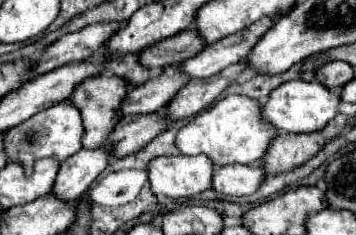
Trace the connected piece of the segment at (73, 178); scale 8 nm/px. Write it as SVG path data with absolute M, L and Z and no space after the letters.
M102 146L96 150L80 150L76 156L70 156L60 164L56 184L52 186L52 194L58 200L76 200L90 188L96 176L108 166L112 160L110 148Z

